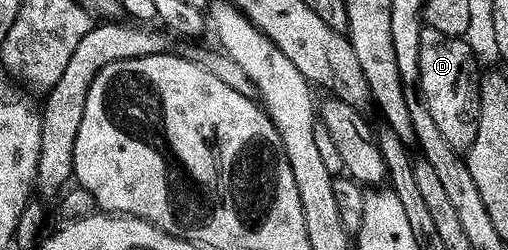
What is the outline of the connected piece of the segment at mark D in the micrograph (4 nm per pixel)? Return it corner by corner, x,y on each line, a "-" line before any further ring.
423,27
420,34
420,78
418,83
422,101
428,106
440,134
448,146
465,150
472,146
478,129
478,102
476,99
476,72
474,56
465,39
446,37
430,27

